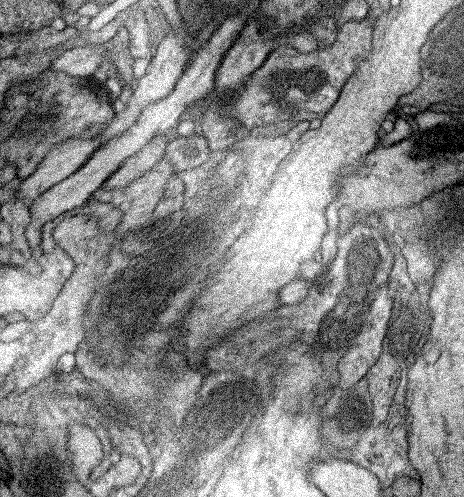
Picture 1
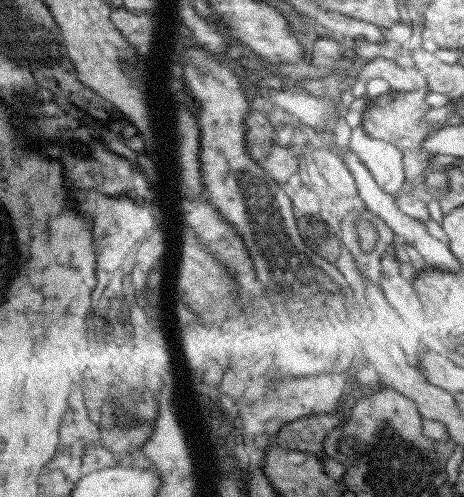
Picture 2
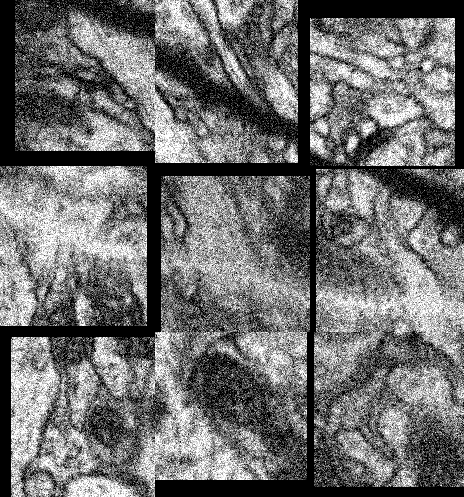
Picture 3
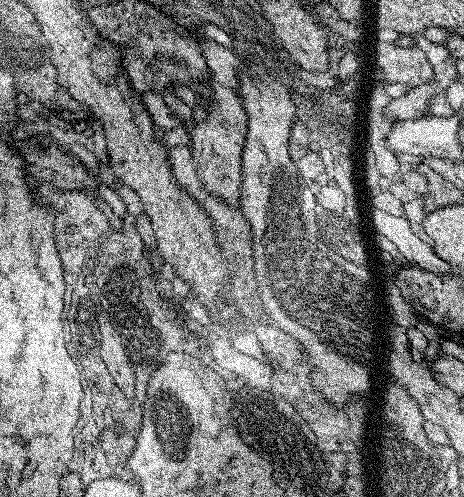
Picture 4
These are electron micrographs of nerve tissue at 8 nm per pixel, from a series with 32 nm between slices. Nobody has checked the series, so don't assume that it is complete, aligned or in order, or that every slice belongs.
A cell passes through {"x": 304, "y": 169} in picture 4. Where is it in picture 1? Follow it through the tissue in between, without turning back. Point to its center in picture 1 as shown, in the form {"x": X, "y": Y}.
{"x": 189, "y": 153}

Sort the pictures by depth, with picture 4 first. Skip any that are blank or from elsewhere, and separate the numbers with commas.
4, 2, 3, 1

